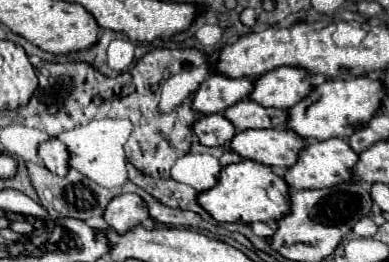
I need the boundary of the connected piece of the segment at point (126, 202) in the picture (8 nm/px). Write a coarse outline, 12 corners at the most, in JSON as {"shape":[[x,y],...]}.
{"shape":[[139,195],[109,201],[103,219],[117,233],[149,219]]}

